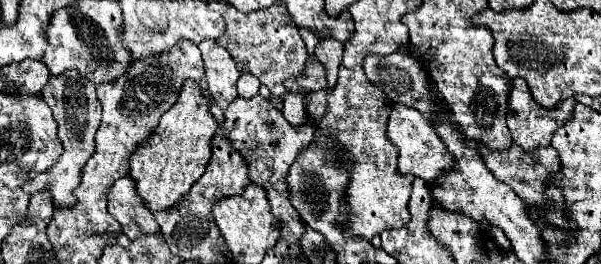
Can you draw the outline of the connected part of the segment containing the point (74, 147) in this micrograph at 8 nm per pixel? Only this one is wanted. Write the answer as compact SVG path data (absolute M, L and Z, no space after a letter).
M68 70L60 76L50 76L48 86L42 90L42 98L52 108L54 120L58 122L58 136L64 144L64 154L60 156L58 164L54 164L54 168L46 170L46 172L38 174L34 180L26 182L22 186L22 190L26 190L27 194L32 195L37 190L48 188L56 208L72 208L76 204L72 190L78 188L78 184L82 180L82 176L80 176L82 168L88 162L88 158L94 154L94 134L102 120L102 108L96 98L96 86L92 82L88 82L86 78L82 78L76 70Z

